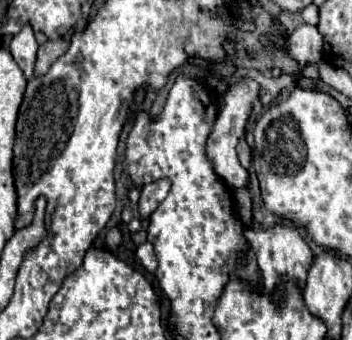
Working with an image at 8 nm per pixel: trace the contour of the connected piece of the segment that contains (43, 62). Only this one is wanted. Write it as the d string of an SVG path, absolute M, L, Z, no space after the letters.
M49 40L45 44L39 46L39 52L37 52L37 64L35 64L35 74L33 76L43 76L49 66L61 56L65 54L65 50L69 48L69 44L65 40Z

